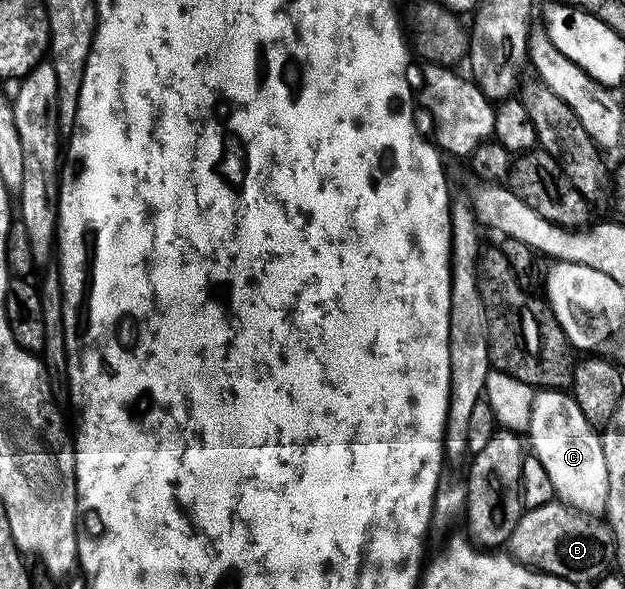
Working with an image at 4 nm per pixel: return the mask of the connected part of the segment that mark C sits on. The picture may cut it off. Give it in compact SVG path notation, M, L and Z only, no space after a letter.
M545 390L536 395L527 438L533 441L532 453L542 462L548 485L570 510L593 516L609 509L609 477L605 443L598 427L583 416L572 393Z

